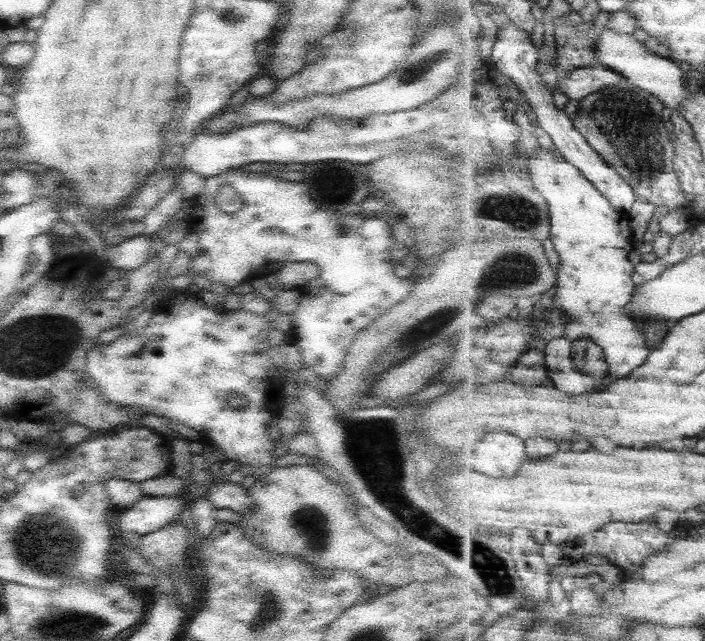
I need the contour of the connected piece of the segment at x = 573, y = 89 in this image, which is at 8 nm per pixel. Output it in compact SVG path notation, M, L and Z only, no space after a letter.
M594 65L570 72L558 82L555 91L563 92L568 98L580 101L608 86L615 86L624 79L622 74L617 74L617 71Z

